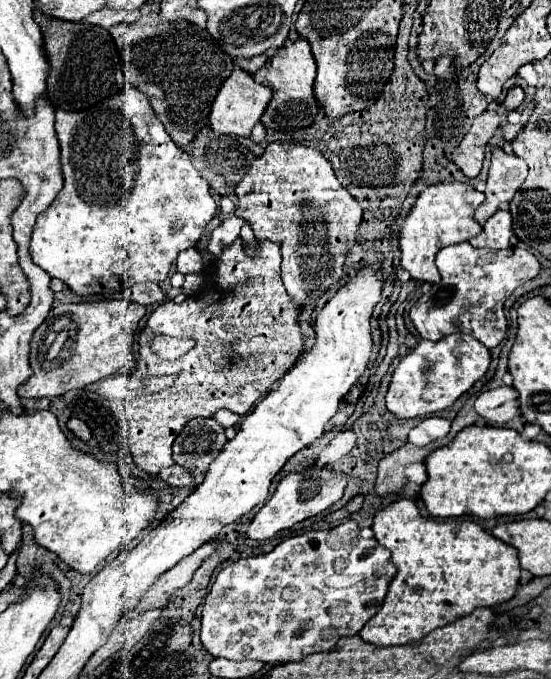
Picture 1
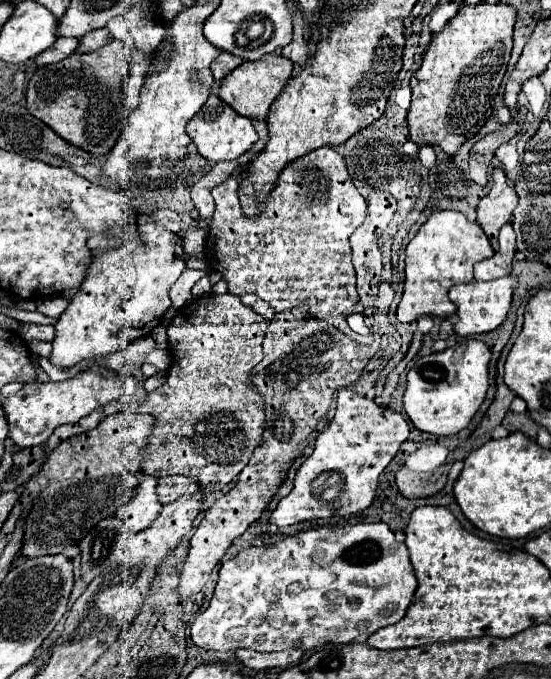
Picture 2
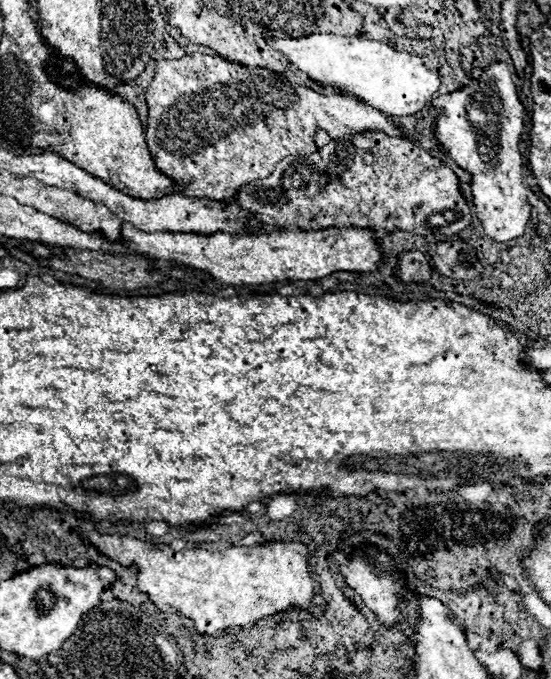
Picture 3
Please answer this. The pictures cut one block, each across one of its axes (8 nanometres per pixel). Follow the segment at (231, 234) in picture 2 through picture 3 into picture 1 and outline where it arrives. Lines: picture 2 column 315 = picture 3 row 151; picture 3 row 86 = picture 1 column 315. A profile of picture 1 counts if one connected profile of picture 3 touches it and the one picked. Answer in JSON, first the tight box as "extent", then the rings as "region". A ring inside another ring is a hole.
{"extent":[236,142,362,308],"region":[[[272,142],[272,144],[268,144],[266,150],[264,150],[264,154],[252,162],[252,166],[250,166],[248,172],[244,174],[244,178],[238,182],[238,186],[236,186],[236,196],[238,196],[236,216],[244,218],[244,220],[250,224],[250,228],[254,230],[256,240],[270,240],[270,242],[280,244],[280,248],[282,248],[282,282],[284,282],[288,294],[292,296],[292,300],[296,302],[296,306],[298,306],[298,308],[308,308],[310,304],[318,304],[320,298],[322,298],[322,294],[326,294],[326,292],[342,278],[346,254],[348,254],[348,250],[356,244],[356,240],[358,240],[358,226],[360,226],[360,222],[362,222],[362,208],[360,208],[360,204],[350,196],[350,192],[348,192],[346,188],[340,186],[340,182],[336,180],[336,176],[334,176],[334,172],[332,172],[332,166],[326,162],[326,158],[322,156],[322,152],[316,150],[316,148],[310,148],[310,146],[290,144],[290,142]]]}

